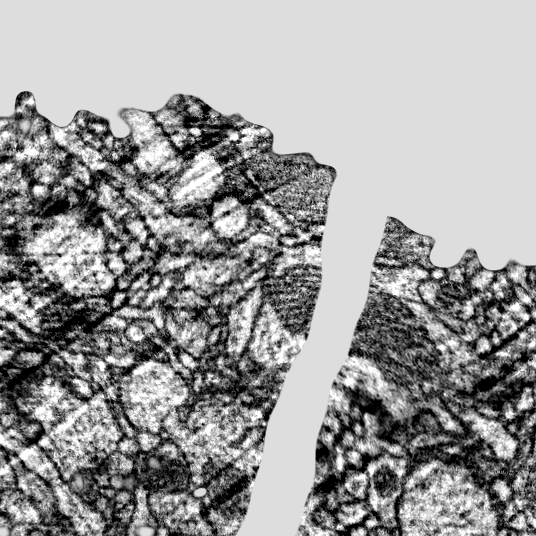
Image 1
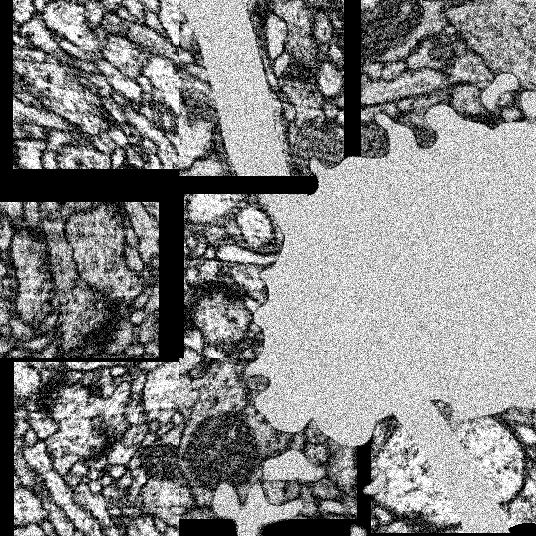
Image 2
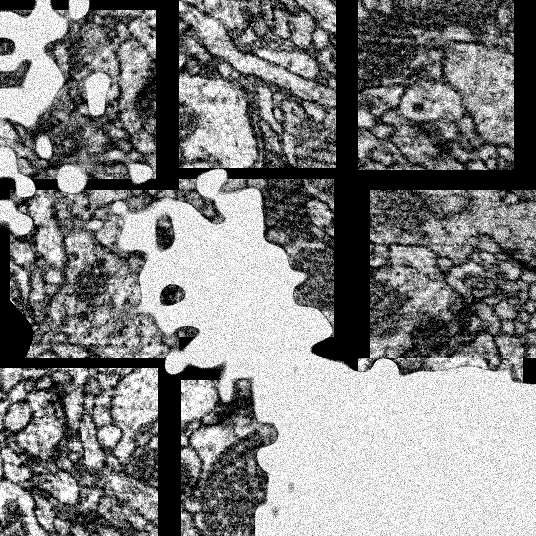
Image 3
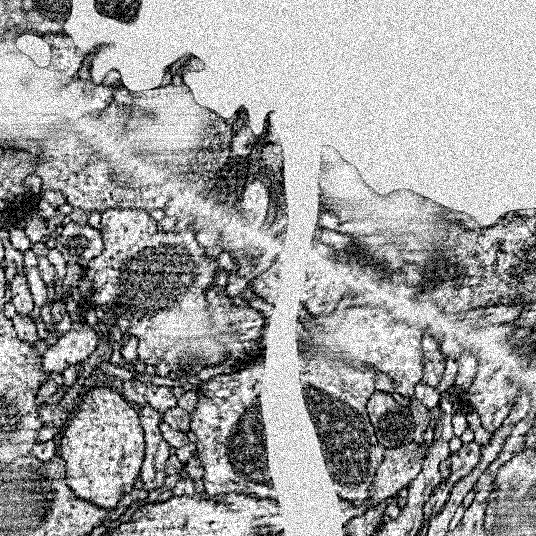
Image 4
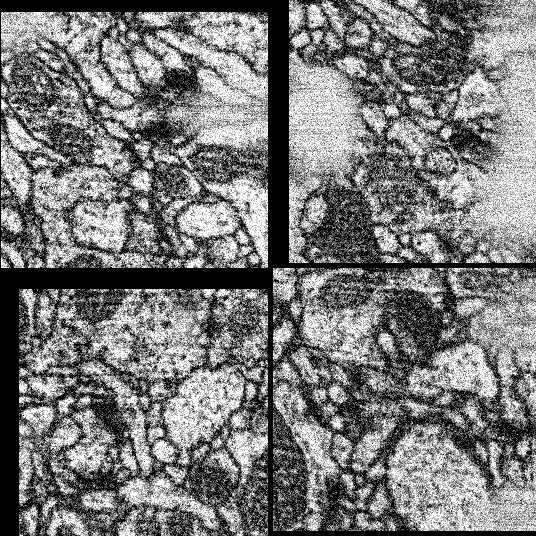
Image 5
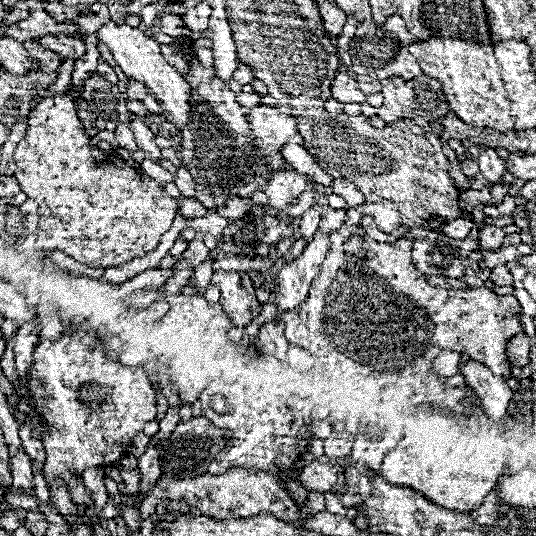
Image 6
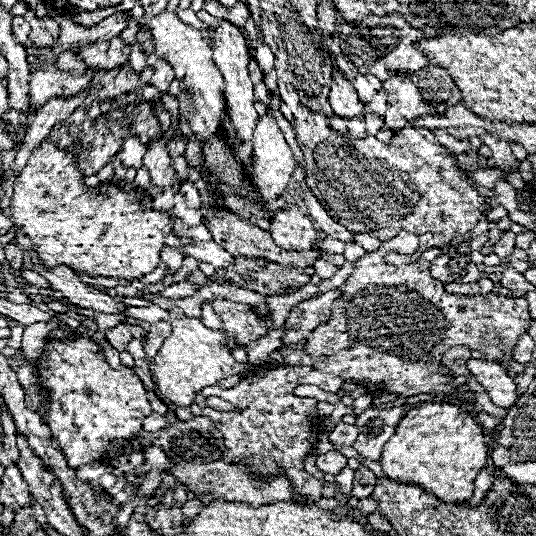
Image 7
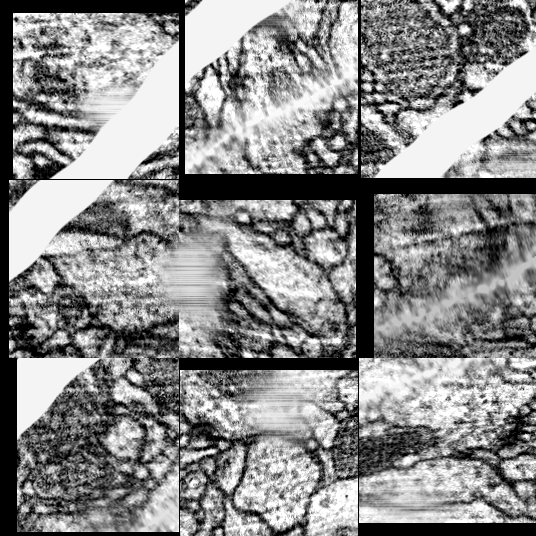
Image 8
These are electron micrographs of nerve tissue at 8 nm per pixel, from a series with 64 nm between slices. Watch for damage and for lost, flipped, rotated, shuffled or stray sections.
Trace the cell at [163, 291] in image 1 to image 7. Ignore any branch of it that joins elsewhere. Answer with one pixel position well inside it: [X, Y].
[184, 290]

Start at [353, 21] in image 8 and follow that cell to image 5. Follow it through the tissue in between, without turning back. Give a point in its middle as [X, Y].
[204, 402]

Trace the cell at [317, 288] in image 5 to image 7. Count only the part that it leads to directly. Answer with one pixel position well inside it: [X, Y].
[389, 324]

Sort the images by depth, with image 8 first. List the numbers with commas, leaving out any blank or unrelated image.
8, 6, 7, 1, 2, 4, 3, 5

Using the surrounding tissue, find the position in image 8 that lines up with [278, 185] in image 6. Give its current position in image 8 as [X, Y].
[111, 433]

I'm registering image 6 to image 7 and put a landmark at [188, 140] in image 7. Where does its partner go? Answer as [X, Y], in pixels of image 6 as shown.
[171, 139]

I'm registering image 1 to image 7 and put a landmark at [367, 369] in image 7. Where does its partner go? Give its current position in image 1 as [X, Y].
[350, 378]

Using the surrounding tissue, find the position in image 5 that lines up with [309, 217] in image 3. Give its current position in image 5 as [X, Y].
[369, 240]

